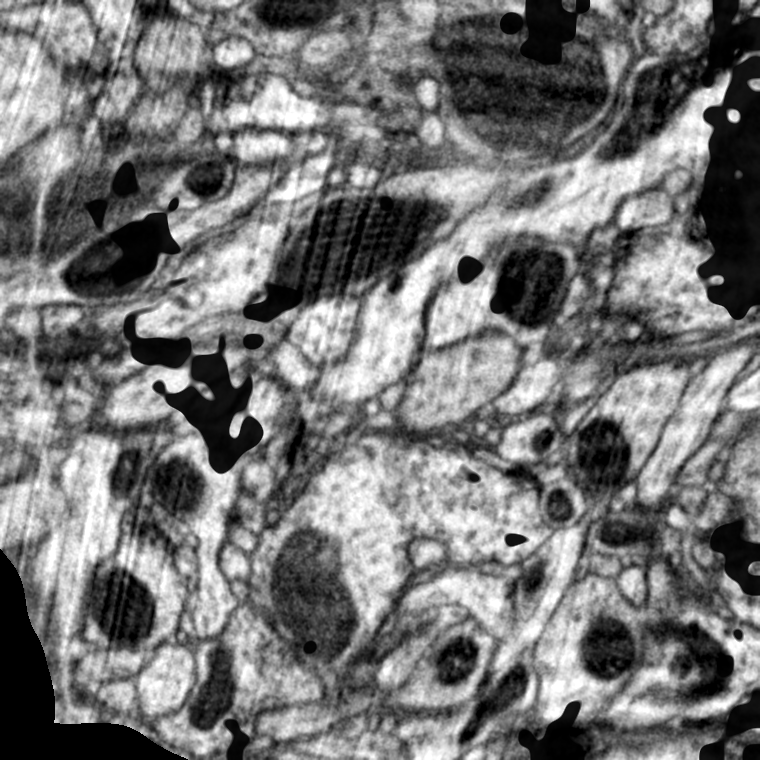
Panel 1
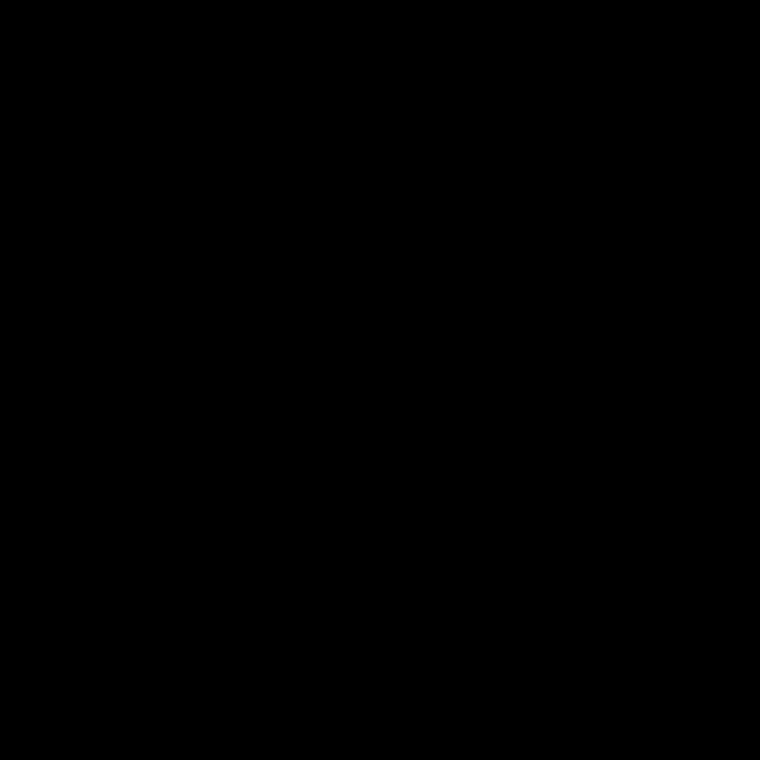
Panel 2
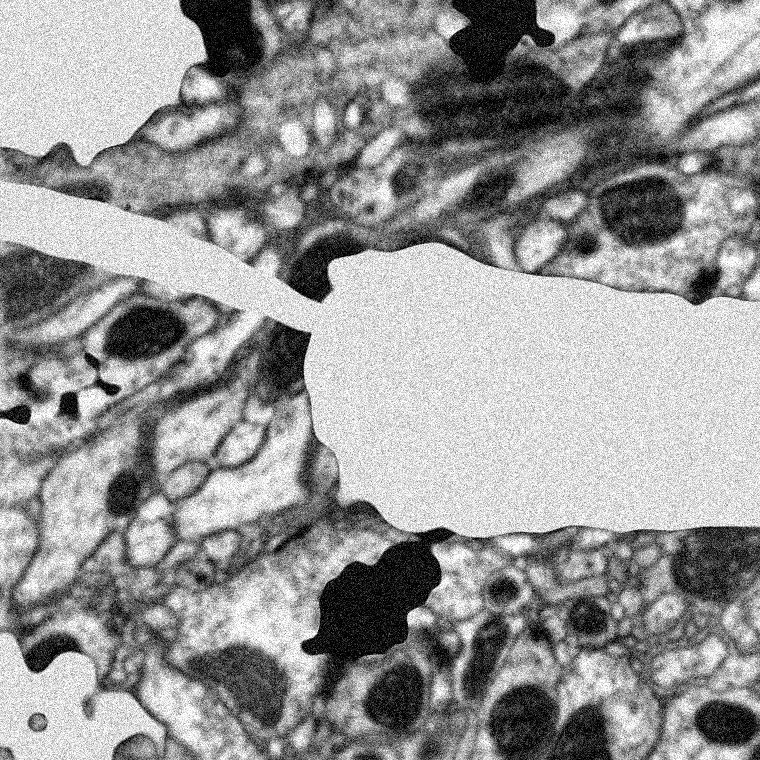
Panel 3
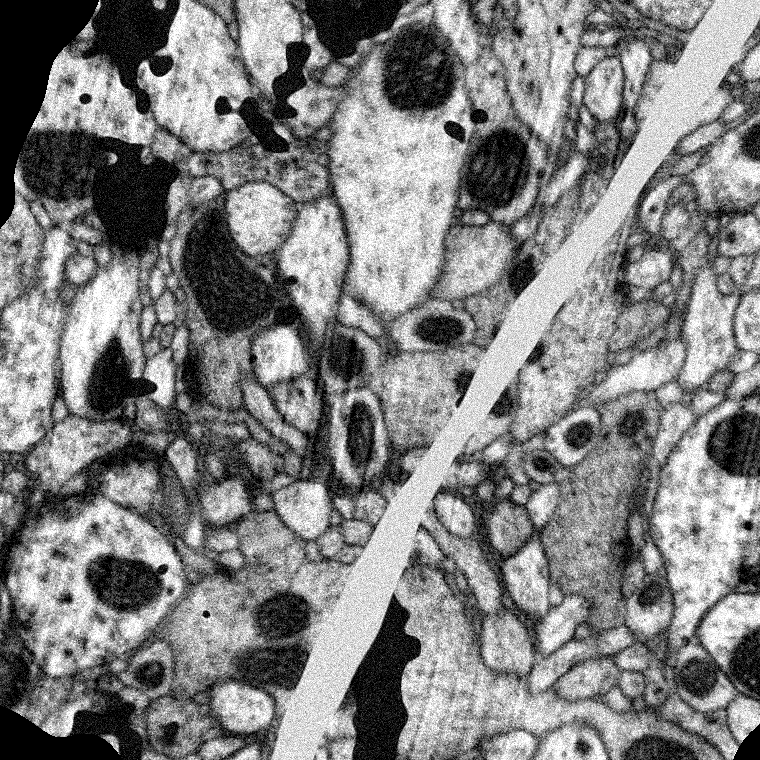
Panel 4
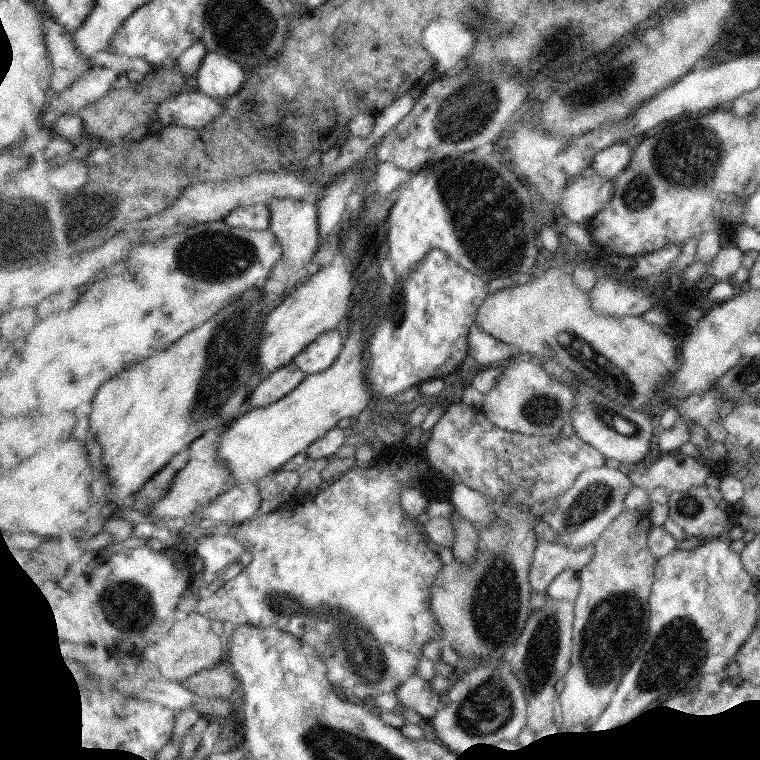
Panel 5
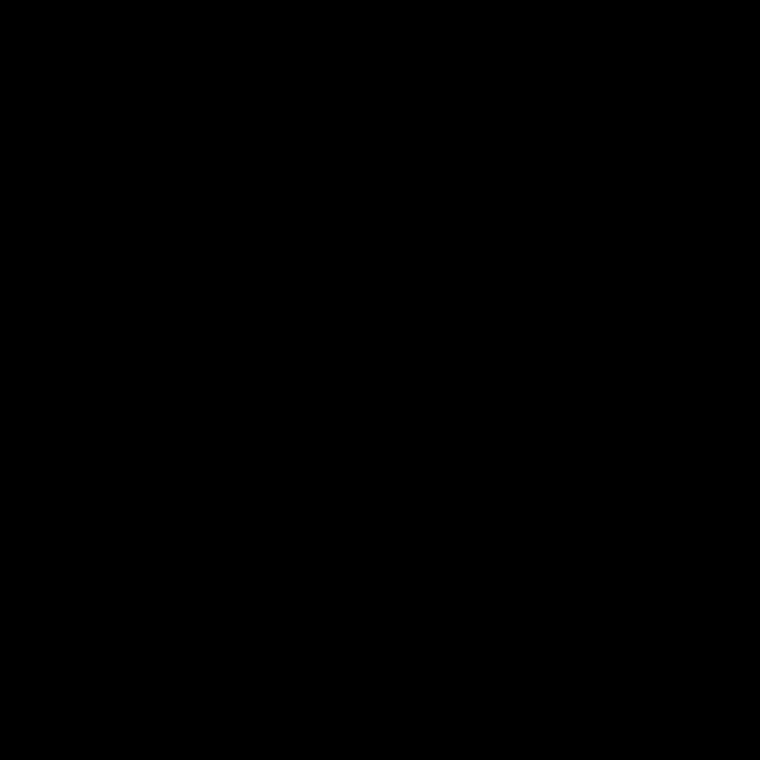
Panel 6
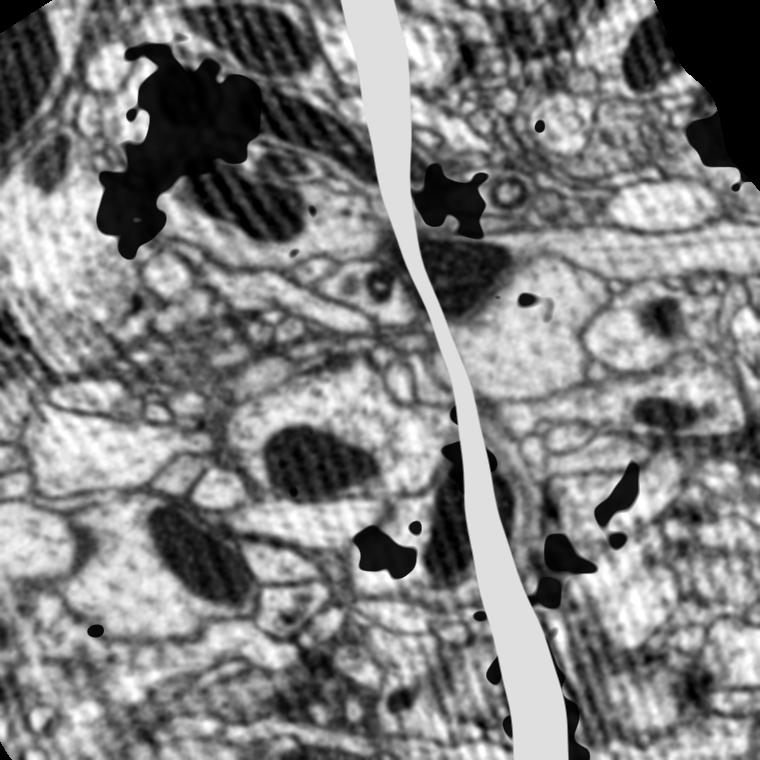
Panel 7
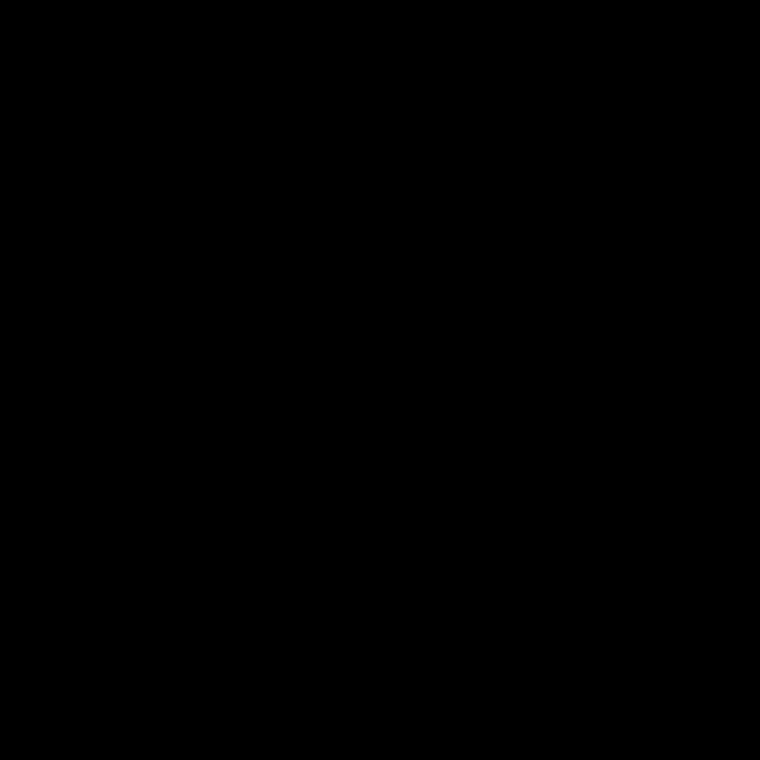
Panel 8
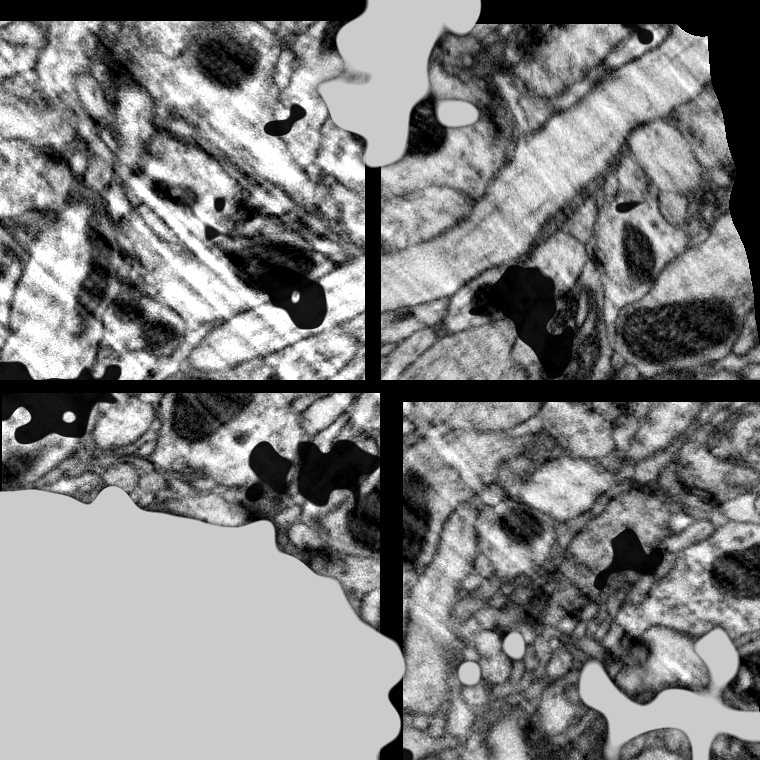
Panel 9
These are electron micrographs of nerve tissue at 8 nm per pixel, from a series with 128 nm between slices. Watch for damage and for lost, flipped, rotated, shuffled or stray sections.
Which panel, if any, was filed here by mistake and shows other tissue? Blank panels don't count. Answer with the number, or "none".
4

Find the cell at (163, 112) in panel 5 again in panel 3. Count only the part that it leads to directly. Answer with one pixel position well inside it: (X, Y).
(192, 126)

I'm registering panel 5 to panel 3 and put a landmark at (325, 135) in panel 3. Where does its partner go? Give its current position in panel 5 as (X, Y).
(359, 99)

